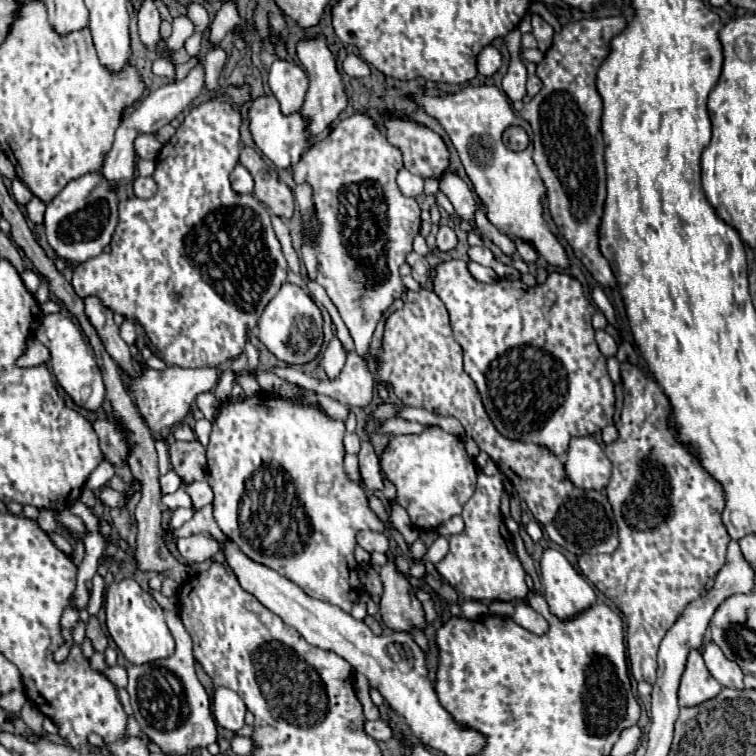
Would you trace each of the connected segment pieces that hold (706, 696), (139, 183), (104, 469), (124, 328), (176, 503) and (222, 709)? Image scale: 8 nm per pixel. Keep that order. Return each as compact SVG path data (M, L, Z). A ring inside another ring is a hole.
M691 650L685 672L679 684L679 706L697 706L715 698L721 692L721 684L711 678L699 650Z
M139 176L139 178L135 178L133 188L135 188L135 196L137 196L137 198L151 198L151 196L155 194L157 184L155 184L153 178L143 178L143 176Z
M103 460L103 462L93 470L91 478L87 480L87 486L89 486L89 488L93 488L93 490L101 490L101 488L111 480L113 474L115 474L113 464L111 464L111 462L107 462L107 460Z
M125 320L123 324L121 324L121 338L131 346L131 344L135 344L135 340L137 340L137 328L135 328L135 324L131 324L129 320Z
M179 488L179 490L173 492L173 494L163 496L161 502L163 502L167 508L171 508L171 510L175 510L175 508L193 508L193 502L191 502L189 494L187 494L183 488Z
M223 686L215 688L213 716L223 728L227 728L231 732L239 730L245 724L243 722L245 712L247 712L247 708L245 708L245 704L243 704L243 700L239 698L237 692L233 692L229 688L223 688Z

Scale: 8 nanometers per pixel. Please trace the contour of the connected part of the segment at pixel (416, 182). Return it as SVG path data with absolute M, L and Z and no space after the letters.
M401 168L399 174L397 174L397 186L399 186L401 194L415 198L415 196L419 196L423 192L423 178L411 174L405 168Z

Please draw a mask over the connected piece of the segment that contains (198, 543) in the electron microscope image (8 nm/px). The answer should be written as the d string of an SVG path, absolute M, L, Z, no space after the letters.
M193 534L191 538L189 538L189 550L183 546L183 540L179 540L177 542L177 548L179 548L179 552L181 552L181 556L187 560L187 562L203 562L203 560L207 560L207 558L213 558L219 550L221 550L221 546L219 546L219 542L215 540L215 538L211 538L211 536L203 536L203 534Z

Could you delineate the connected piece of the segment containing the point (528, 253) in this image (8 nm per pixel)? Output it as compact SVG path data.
M517 238L517 240L515 240L515 246L517 246L517 254L519 254L525 262L537 262L537 250L535 250L529 242Z

